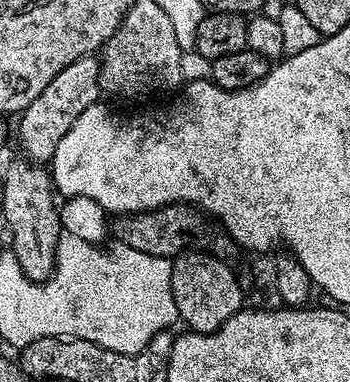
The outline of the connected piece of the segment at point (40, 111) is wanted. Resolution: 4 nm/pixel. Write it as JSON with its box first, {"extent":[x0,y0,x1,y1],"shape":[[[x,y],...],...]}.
{"extent":[17,56,102,163],"shape":[[[86,56],[67,64],[67,68],[63,68],[63,72],[59,72],[59,76],[55,76],[55,80],[51,80],[51,84],[47,84],[47,88],[43,88],[43,92],[39,92],[39,96],[35,96],[35,100],[31,100],[29,107],[19,115],[21,127],[17,134],[21,137],[21,150],[25,153],[22,155],[30,162],[52,163],[59,140],[71,132],[71,124],[75,124],[87,108],[98,105],[100,98],[97,97],[102,97],[102,94],[101,64],[96,57]]]}

